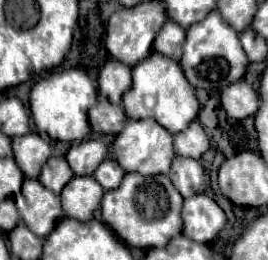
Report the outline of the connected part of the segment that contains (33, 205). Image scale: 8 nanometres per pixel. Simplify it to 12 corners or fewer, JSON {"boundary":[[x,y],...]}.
{"boundary":[[37,179],[23,181],[23,197],[37,217],[29,227],[47,237],[63,217],[59,195]]}

